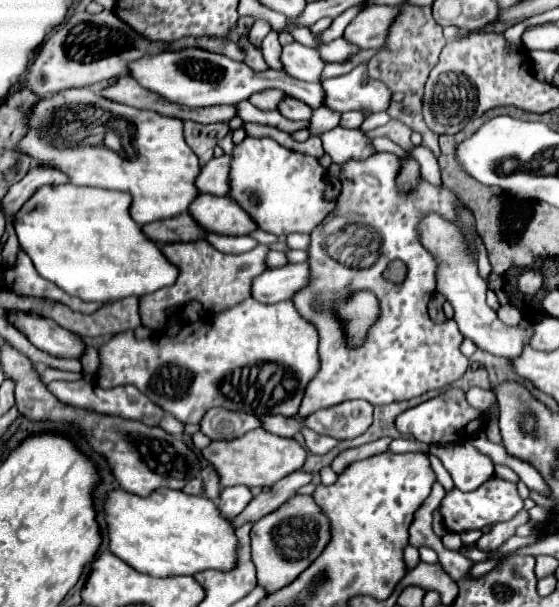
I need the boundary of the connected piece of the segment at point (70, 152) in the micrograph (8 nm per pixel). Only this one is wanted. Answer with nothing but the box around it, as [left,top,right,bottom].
[16,88,200,226]

